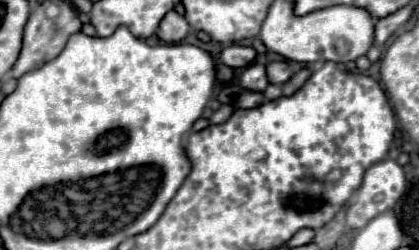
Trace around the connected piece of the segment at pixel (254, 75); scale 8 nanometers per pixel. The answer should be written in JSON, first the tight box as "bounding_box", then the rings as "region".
{"bounding_box":[241,64,269,92],"region":[[[249,64],[243,74],[241,74],[241,86],[247,90],[255,90],[255,92],[263,92],[269,86],[267,80],[267,72],[263,64]]]}

